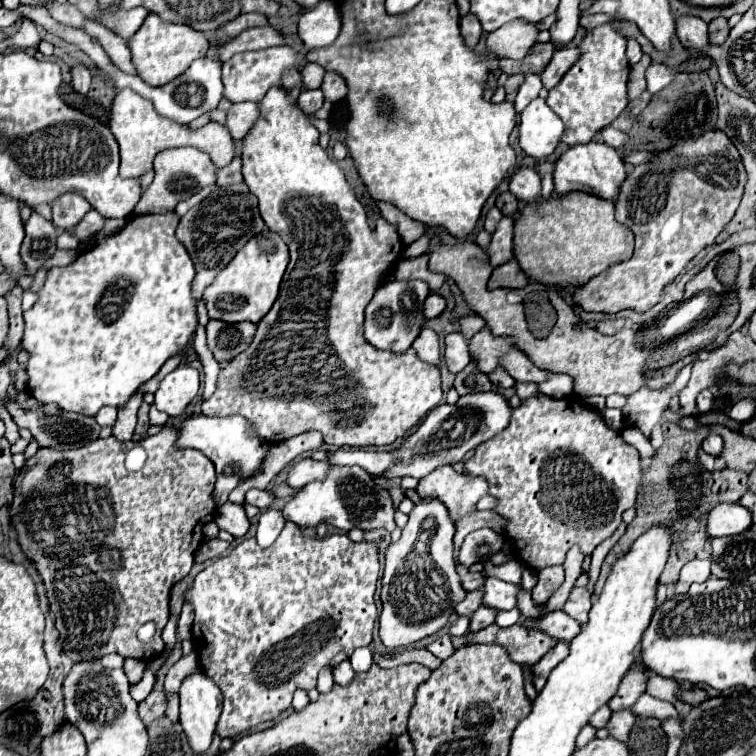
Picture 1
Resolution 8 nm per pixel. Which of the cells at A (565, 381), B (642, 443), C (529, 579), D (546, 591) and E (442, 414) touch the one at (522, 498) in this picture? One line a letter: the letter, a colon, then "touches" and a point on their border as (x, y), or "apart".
A: touches (556, 398)
B: touches (631, 446)
C: touches (531, 568)
D: touches (550, 566)
E: touches (499, 433)

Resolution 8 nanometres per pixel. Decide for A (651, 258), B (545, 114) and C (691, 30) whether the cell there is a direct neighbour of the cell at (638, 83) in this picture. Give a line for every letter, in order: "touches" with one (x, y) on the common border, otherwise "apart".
A: apart
B: apart
C: apart

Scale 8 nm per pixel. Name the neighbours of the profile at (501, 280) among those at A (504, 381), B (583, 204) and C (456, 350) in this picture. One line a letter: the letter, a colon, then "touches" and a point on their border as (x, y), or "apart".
A: apart
B: touches (522, 268)
C: apart

